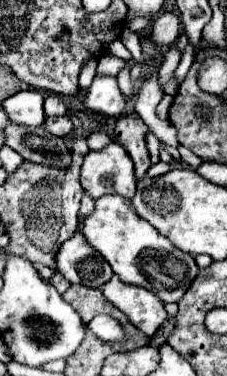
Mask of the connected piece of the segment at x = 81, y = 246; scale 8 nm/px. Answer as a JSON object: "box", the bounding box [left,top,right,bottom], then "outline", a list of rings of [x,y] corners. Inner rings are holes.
{"box":[57,227,113,289],"outline":[[[81,227],[75,231],[71,239],[67,239],[59,253],[57,253],[57,271],[69,281],[87,285],[93,289],[101,289],[113,275],[109,263],[93,249],[83,233]]]}

